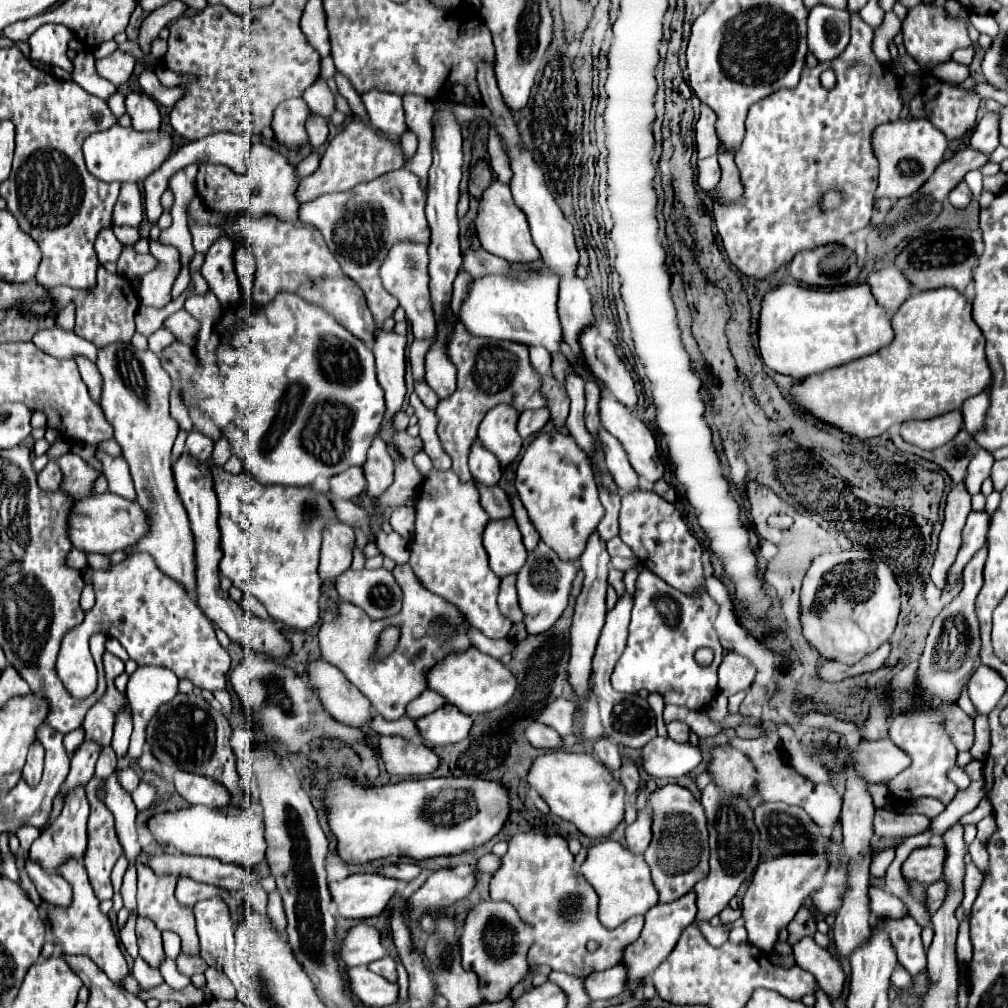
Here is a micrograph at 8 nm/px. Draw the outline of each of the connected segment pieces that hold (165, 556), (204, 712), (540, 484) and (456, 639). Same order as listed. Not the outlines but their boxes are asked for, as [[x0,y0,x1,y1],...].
[[95,342,195,598],[147,694,247,796],[515,430,605,562],[319,564,473,720]]

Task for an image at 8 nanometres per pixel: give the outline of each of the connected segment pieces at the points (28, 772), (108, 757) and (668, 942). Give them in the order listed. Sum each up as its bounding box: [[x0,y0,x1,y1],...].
[[23,740,43,784],[95,748,117,780],[623,892,697,988]]

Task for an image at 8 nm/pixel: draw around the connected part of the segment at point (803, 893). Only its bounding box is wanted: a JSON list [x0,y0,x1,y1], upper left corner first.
[741,854,829,954]

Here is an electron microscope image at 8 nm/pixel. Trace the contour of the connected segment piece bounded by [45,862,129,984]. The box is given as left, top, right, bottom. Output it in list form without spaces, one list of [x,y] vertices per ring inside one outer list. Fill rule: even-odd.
[[[69,862],[69,866],[65,866],[65,870],[61,870],[63,878],[69,878],[71,886],[73,886],[73,906],[69,906],[69,910],[53,910],[49,906],[49,902],[45,902],[45,910],[49,910],[49,922],[53,922],[53,942],[57,946],[61,946],[61,950],[65,950],[65,954],[85,954],[89,958],[93,958],[93,962],[97,962],[97,966],[119,984],[119,980],[129,974],[125,956],[119,948],[119,940],[117,934],[111,928],[111,922],[107,918],[107,914],[103,914],[99,910],[99,900],[93,894],[93,888],[89,886],[87,874],[83,864],[79,862]]]

